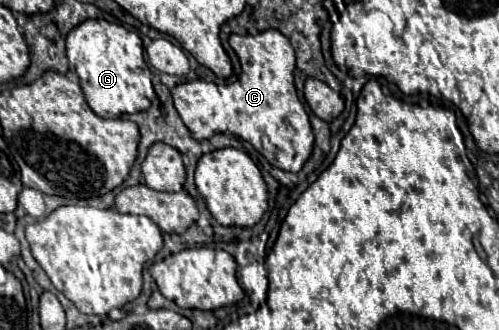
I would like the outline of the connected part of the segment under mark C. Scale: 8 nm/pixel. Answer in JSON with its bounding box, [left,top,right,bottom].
[172,30,314,172]

